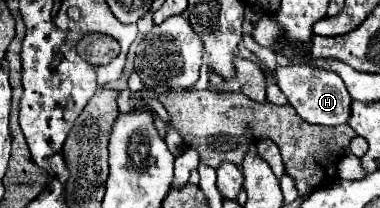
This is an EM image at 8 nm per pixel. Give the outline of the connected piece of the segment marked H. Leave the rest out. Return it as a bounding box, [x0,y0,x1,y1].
[276,63,352,125]

